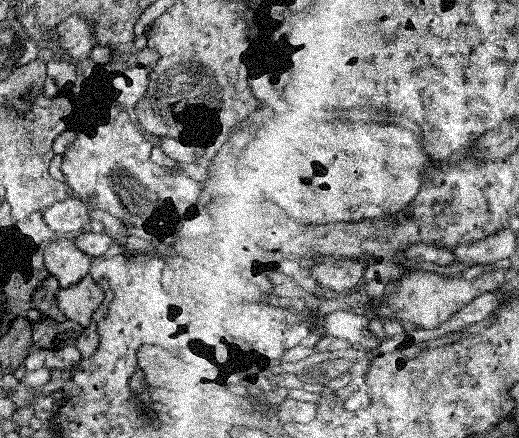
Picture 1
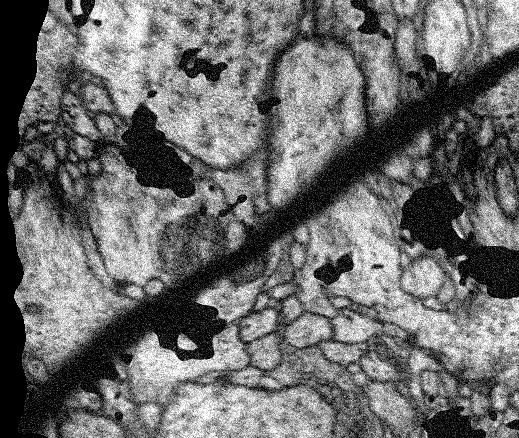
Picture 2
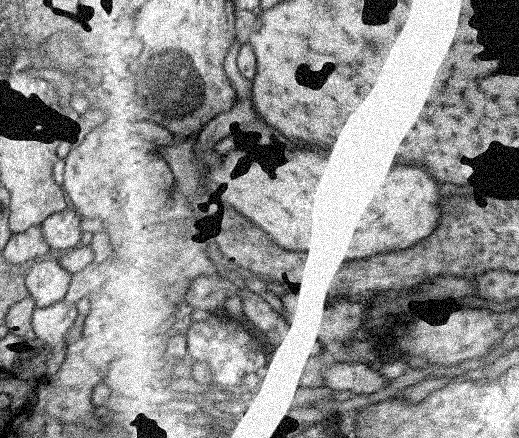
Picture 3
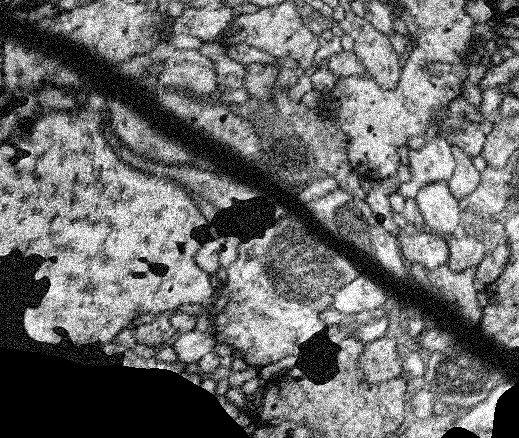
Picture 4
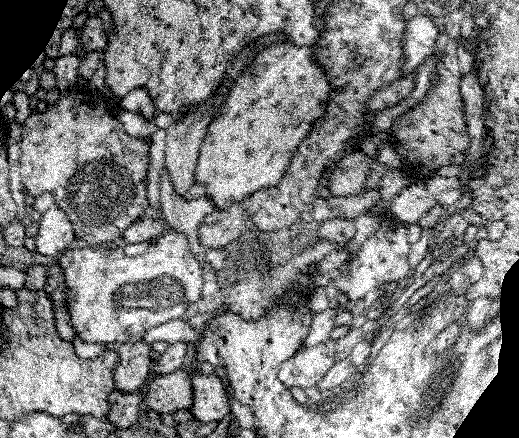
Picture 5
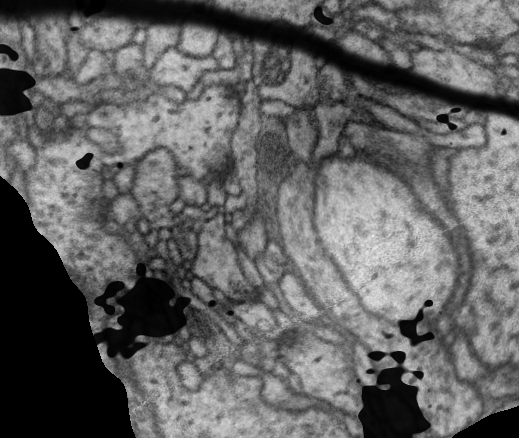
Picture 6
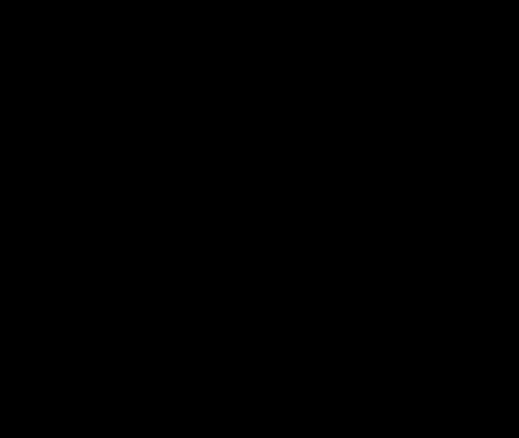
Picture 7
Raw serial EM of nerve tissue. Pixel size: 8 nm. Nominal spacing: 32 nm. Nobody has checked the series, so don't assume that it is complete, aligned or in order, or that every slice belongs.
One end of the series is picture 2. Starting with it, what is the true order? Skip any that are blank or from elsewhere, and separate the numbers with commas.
2, 3, 1, 5, 4, 6

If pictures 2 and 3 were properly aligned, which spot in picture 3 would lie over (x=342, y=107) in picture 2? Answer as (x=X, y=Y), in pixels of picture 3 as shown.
(x=380, y=229)

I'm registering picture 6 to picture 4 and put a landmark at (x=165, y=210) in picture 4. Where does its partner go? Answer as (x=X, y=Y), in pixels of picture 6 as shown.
(x=476, y=195)

